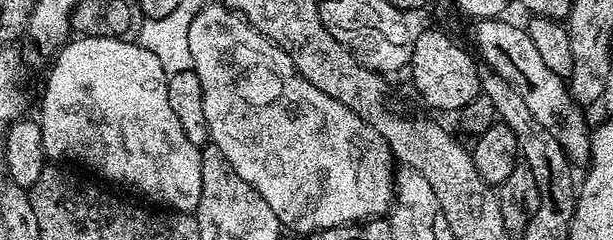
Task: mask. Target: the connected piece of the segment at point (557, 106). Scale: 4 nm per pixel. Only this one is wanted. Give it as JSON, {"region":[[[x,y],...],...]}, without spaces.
{"region":[[[482,18],[475,24],[478,25],[474,28],[474,40],[482,47],[482,52],[490,63],[489,67],[497,76],[507,80],[516,94],[520,94],[532,113],[532,118],[536,118],[542,129],[552,134],[556,142],[560,142],[566,157],[575,165],[585,165],[590,159],[592,128],[591,125],[586,125],[583,105],[575,100],[567,81],[548,70],[525,27],[517,28],[516,25],[509,24],[506,18]]]}

